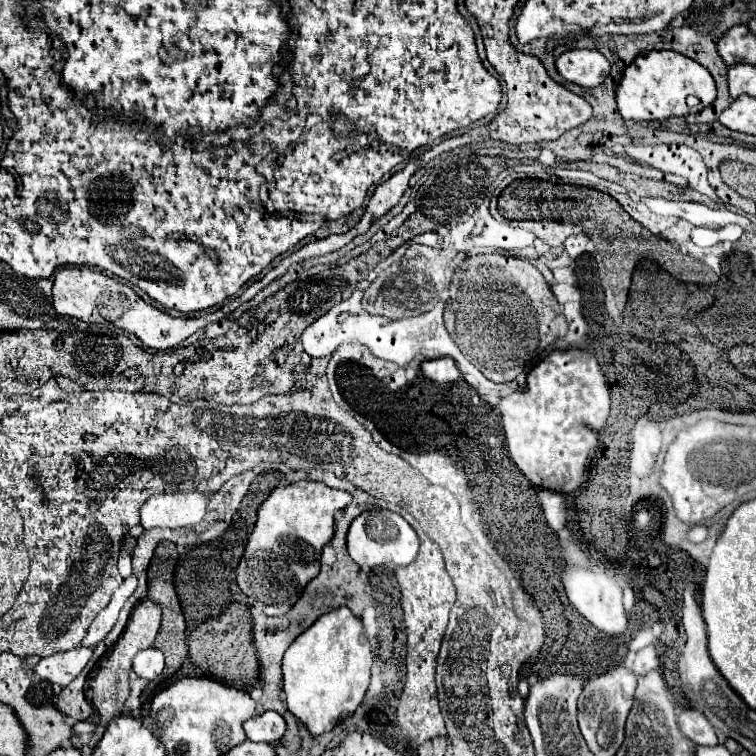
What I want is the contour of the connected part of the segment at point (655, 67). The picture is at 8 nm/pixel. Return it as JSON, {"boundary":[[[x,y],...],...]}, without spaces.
{"boundary":[[[642,52],[626,70],[616,88],[618,110],[626,120],[652,122],[666,120],[670,116],[686,116],[690,108],[686,106],[686,96],[694,94],[700,98],[702,106],[710,106],[716,100],[716,84],[710,72],[688,56],[678,52]]]}

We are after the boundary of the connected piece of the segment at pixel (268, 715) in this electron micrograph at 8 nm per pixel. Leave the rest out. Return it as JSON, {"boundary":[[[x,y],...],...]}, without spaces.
{"boundary":[[[264,712],[244,722],[248,740],[276,744],[286,732],[286,720],[278,712]]]}

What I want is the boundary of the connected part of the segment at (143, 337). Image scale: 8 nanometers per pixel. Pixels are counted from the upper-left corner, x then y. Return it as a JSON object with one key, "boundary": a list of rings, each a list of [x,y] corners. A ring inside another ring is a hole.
{"boundary":[[[62,268],[52,286],[54,294],[54,310],[60,316],[72,316],[88,324],[96,322],[110,322],[124,332],[134,334],[144,346],[154,350],[172,350],[182,340],[186,340],[196,330],[204,328],[208,322],[219,321],[225,317],[222,309],[208,314],[208,316],[194,316],[194,318],[174,318],[152,304],[144,302],[128,284],[122,284],[118,278],[112,278],[102,272],[94,272],[90,268]]]}

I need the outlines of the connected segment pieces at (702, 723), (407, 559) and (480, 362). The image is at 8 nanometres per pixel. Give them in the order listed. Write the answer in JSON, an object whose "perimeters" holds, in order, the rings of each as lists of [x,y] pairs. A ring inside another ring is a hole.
{"perimeters":[[[[688,708],[678,716],[678,726],[680,726],[682,734],[688,736],[698,746],[716,746],[718,744],[712,724],[706,720],[706,716],[702,712],[698,712],[694,708]]],[[[368,510],[360,514],[348,530],[348,554],[358,566],[384,566],[384,564],[396,564],[406,566],[416,558],[418,552],[418,534],[414,528],[396,512],[390,510]]],[[[500,254],[472,256],[456,266],[450,284],[450,298],[444,310],[444,324],[462,354],[492,382],[516,380],[516,376],[524,372],[526,362],[536,358],[540,352],[546,352],[568,332],[562,308],[542,274],[532,264],[528,264],[528,260],[508,258]]]]}

